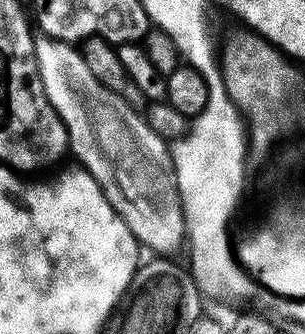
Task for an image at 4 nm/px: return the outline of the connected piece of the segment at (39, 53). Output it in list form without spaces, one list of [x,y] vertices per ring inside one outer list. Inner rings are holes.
[[[38,35],[34,39],[34,54],[38,60],[44,91],[65,125],[71,154],[74,153],[79,160],[77,162],[96,179],[109,205],[121,216],[139,244],[143,248],[160,252],[157,253],[160,255],[171,254],[168,252],[178,248],[185,240],[186,220],[169,144],[148,127],[145,116],[135,106],[128,104],[120,95],[108,91],[108,87],[104,87],[104,83],[92,75],[88,63],[84,63],[81,52],[73,44]]]

